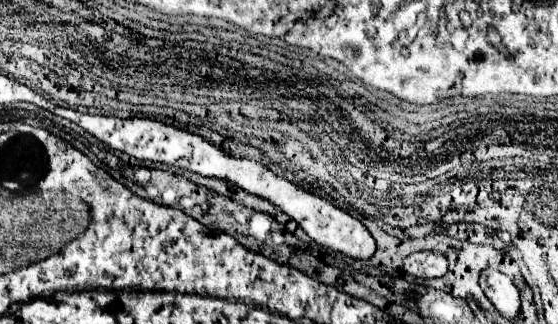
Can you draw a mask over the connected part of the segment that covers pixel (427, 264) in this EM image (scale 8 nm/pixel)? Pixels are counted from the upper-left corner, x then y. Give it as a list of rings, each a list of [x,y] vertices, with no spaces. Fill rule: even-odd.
[[[419,251],[403,259],[403,269],[419,279],[435,279],[447,273],[447,259],[431,251]]]

